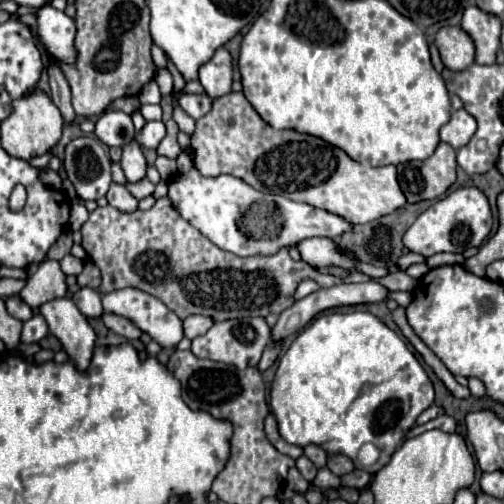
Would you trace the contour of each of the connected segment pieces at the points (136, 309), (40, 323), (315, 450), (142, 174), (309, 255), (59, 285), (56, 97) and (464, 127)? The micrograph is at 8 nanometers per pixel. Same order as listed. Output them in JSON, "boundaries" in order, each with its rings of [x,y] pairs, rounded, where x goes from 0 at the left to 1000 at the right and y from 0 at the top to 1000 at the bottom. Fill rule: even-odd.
{"boundaries":[[[[246,571],[202,587],[206,619],[262,635],[282,659],[298,663],[321,690],[347,690],[365,669],[361,635],[306,587]]],[[[71,619],[60,635],[48,639],[48,651],[44,651],[44,683],[79,679],[91,663],[95,663],[95,643],[91,643],[87,627]]],[[[607,885],[603,889],[603,901],[623,917],[627,929],[643,929],[647,925],[647,897],[635,889],[635,885]]],[[[270,282],[246,290],[242,313],[238,313],[238,329],[242,329],[242,337],[246,337],[246,345],[250,345],[250,357],[254,357],[258,365],[270,365],[270,361],[278,361],[282,353],[290,353],[290,333],[294,333],[294,325],[290,325],[290,313],[286,313],[286,306],[282,306],[282,294],[278,294]]],[[[611,472],[611,476],[595,476],[595,484],[587,484],[599,516],[623,532],[639,532],[639,528],[679,528],[679,532],[698,532],[706,524],[698,504],[675,500],[667,492],[667,484],[651,472]]],[[[91,516],[75,528],[75,536],[56,552],[52,567],[40,575],[40,591],[63,607],[67,615],[107,591],[123,591],[131,583],[131,544],[119,536],[117,520]]],[[[107,123],[95,131],[95,151],[99,151],[99,175],[103,175],[103,198],[107,206],[119,214],[123,222],[123,234],[131,246],[147,242],[151,226],[147,226],[147,214],[139,206],[139,171],[119,139],[119,131]]],[[[917,214],[897,222],[897,234],[873,254],[873,278],[909,298],[933,282],[940,262],[944,262],[944,238]]]]}

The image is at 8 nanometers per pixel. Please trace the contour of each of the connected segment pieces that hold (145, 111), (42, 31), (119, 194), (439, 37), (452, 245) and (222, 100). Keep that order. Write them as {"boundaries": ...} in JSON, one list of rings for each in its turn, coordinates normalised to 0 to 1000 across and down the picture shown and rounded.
{"boundaries":[[[[290,206],[278,210],[278,222],[290,238],[321,238],[321,214],[313,206]]],[[[91,8],[87,16],[71,20],[71,75],[79,91],[119,123],[147,123],[151,95],[147,95],[151,48],[127,24]]],[[[222,365],[214,385],[210,385],[210,393],[214,393],[214,405],[226,409],[230,417],[238,417],[238,421],[266,421],[266,417],[274,417],[274,397],[242,365]]],[[[881,52],[865,67],[865,91],[873,115],[893,139],[921,139],[940,123],[937,75],[913,52]]],[[[940,369],[909,373],[893,381],[885,393],[857,405],[841,417],[825,440],[802,464],[802,488],[813,500],[829,500],[837,508],[861,508],[869,500],[921,500],[925,492],[952,488],[976,456],[976,421],[968,393]]],[[[456,183],[421,202],[421,214],[409,230],[389,238],[389,258],[381,266],[381,294],[389,302],[385,329],[401,349],[437,349],[456,345],[516,381],[548,381],[563,393],[607,401],[615,409],[651,417],[687,433],[694,444],[730,444],[750,437],[754,429],[778,425],[786,413],[806,405],[806,389],[794,377],[786,357],[786,329],[754,329],[734,333],[698,317],[683,298],[643,282],[639,274],[595,266],[587,258],[548,258],[532,242],[524,242],[500,206],[488,198],[480,183]]]]}

